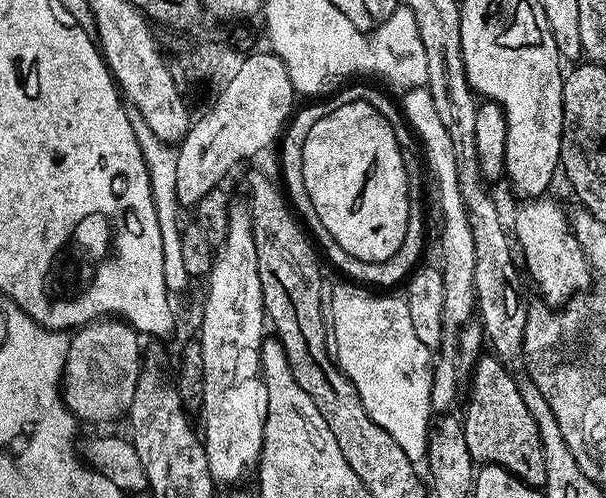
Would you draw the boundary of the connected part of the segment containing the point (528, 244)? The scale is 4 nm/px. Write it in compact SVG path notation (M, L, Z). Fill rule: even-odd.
M548 199L524 200L516 212L516 221L510 224L510 228L519 251L520 248L524 251L522 264L526 272L528 267L528 272L540 291L539 299L549 306L562 306L570 297L589 287L590 269L582 246L572 233L569 213L564 213L554 201Z

